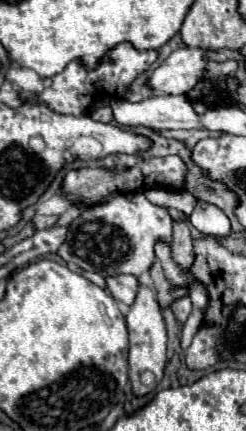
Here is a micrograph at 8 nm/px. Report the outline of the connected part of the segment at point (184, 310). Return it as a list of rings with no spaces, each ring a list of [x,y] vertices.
[[[185,294],[185,296],[181,296],[181,298],[175,298],[175,300],[173,300],[173,304],[171,304],[171,310],[173,310],[173,314],[175,314],[177,322],[183,326],[183,324],[187,322],[187,318],[189,318],[191,310],[193,310],[189,294]]]

